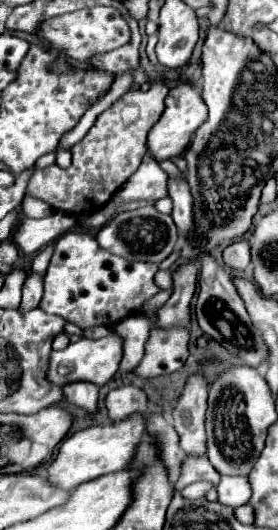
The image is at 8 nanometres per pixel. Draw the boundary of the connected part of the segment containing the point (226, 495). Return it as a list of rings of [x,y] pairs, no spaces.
[[[224,476],[216,490],[218,490],[218,502],[224,506],[230,506],[230,508],[238,508],[242,504],[248,504],[248,500],[250,500],[248,478]]]

